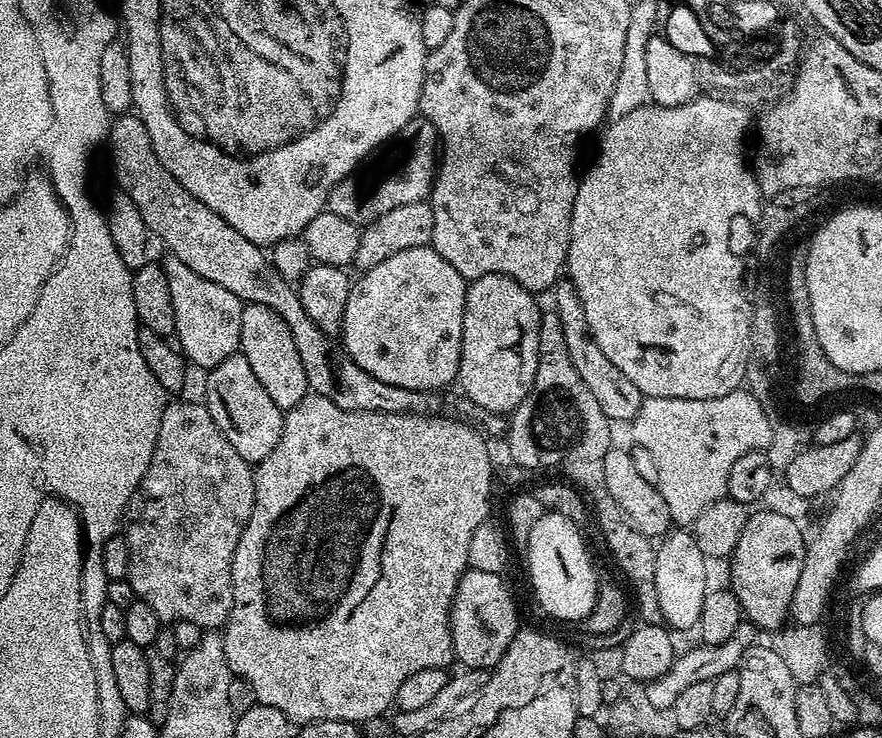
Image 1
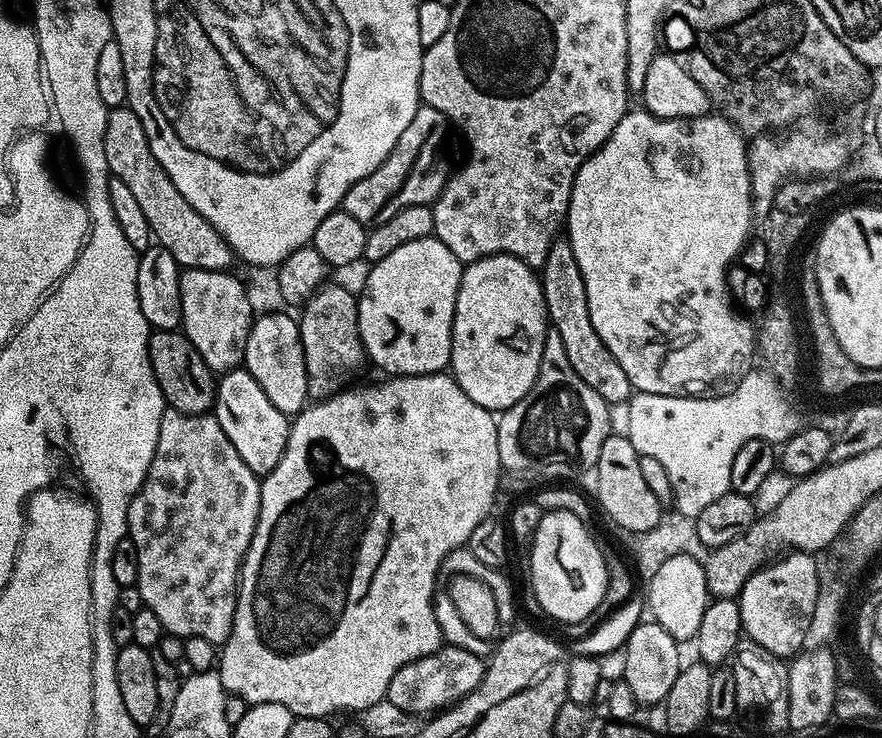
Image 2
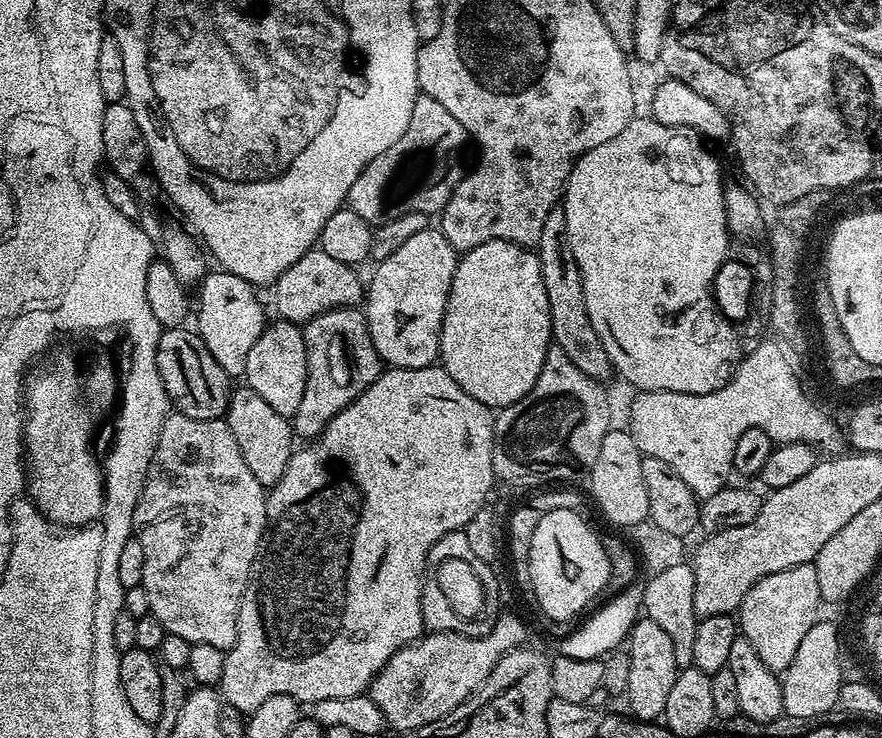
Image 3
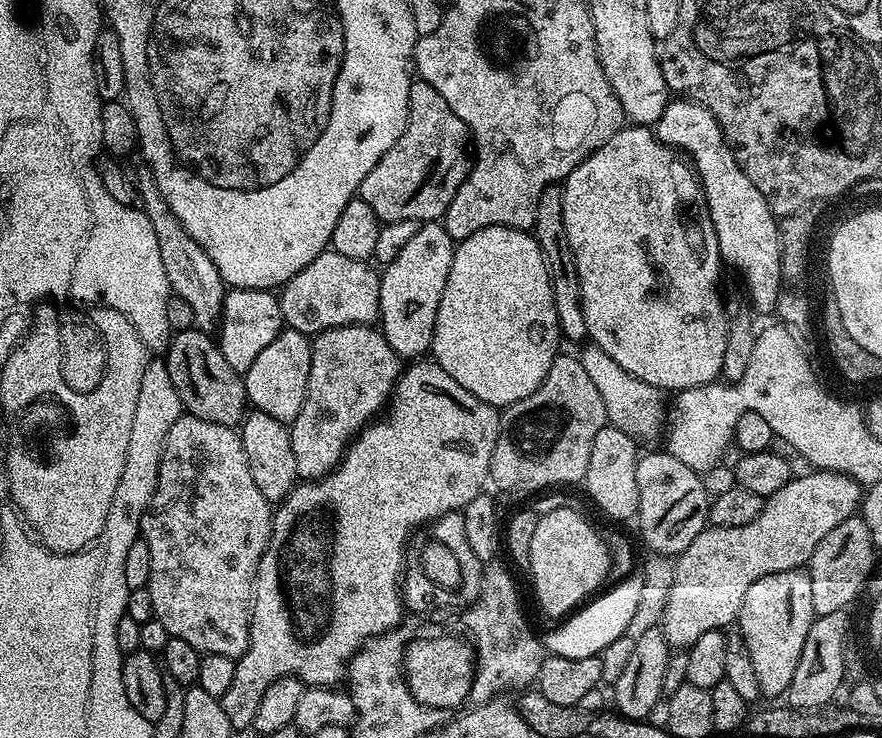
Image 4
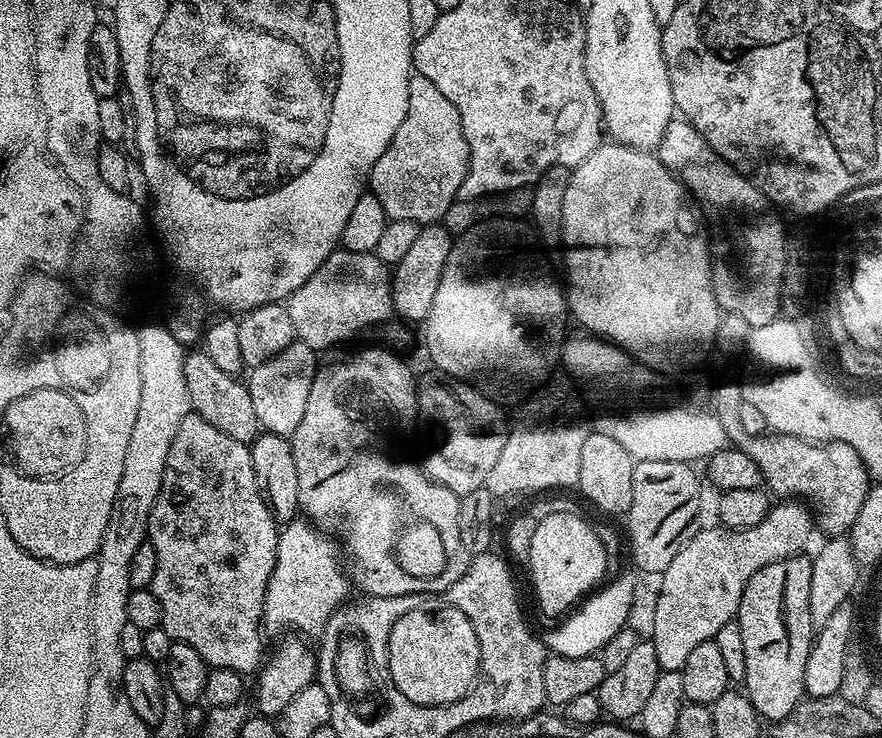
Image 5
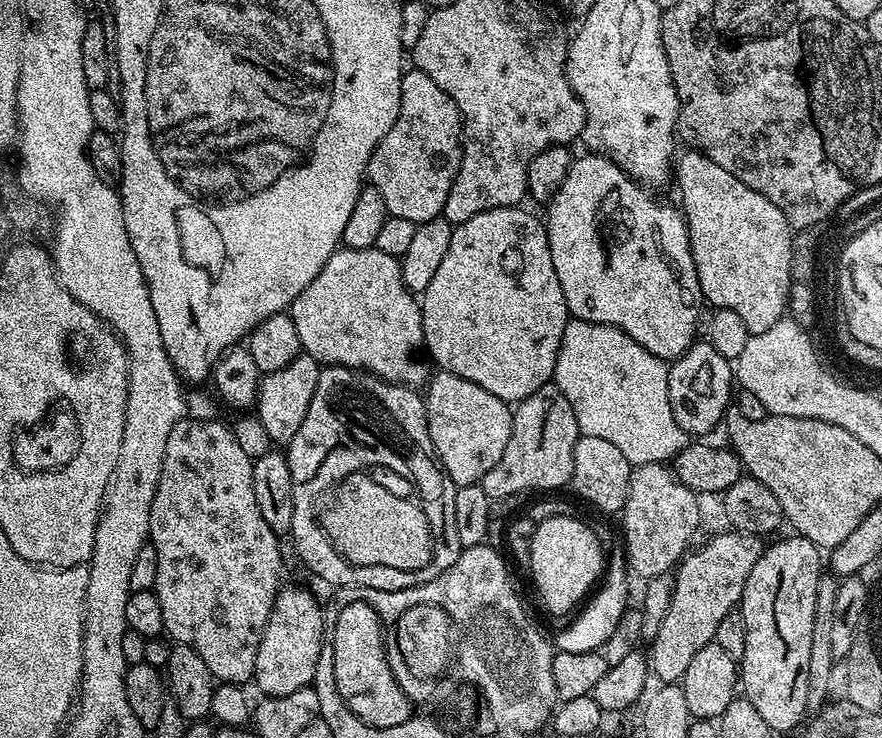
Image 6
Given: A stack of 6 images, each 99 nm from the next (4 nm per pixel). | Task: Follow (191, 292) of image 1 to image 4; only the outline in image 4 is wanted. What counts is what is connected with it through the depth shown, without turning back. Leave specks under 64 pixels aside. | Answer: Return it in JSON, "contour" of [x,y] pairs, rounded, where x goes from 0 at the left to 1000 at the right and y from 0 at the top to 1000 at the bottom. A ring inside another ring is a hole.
{"contour":[[[263,390],[255,394],[254,417],[249,421],[247,465],[252,485],[261,491],[266,504],[276,507],[283,501],[288,485],[297,480],[297,473],[306,469],[311,458],[323,443],[322,428],[317,423],[317,408],[307,394],[297,390]]]}

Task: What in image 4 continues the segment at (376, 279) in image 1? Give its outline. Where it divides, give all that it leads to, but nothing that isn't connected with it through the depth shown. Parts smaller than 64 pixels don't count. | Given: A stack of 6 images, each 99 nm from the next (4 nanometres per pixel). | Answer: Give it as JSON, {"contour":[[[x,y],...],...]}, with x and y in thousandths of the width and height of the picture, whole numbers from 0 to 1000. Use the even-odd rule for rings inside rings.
{"contour":[[[481,301],[477,302],[474,317],[469,317],[469,322],[465,322],[463,332],[456,337],[456,344],[451,344],[451,350],[447,350],[447,355],[442,355],[430,370],[429,444],[455,485],[476,485],[489,473],[501,393],[506,388],[510,355],[516,343],[517,331],[503,310],[502,302]]]}

